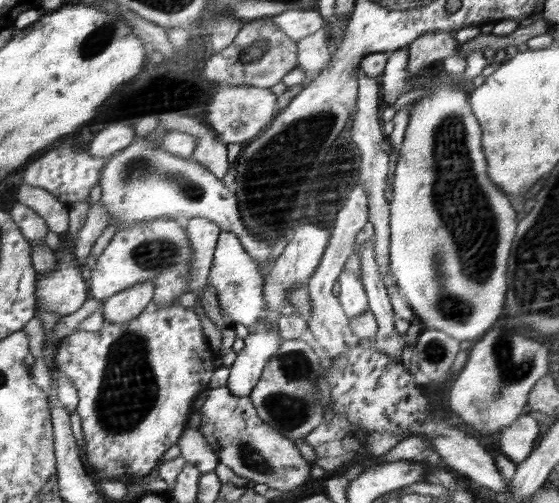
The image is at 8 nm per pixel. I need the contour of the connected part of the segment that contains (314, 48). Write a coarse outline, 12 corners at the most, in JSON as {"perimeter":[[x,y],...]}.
{"perimeter":[[324,27],[296,43],[300,67],[313,74],[328,68]]}

